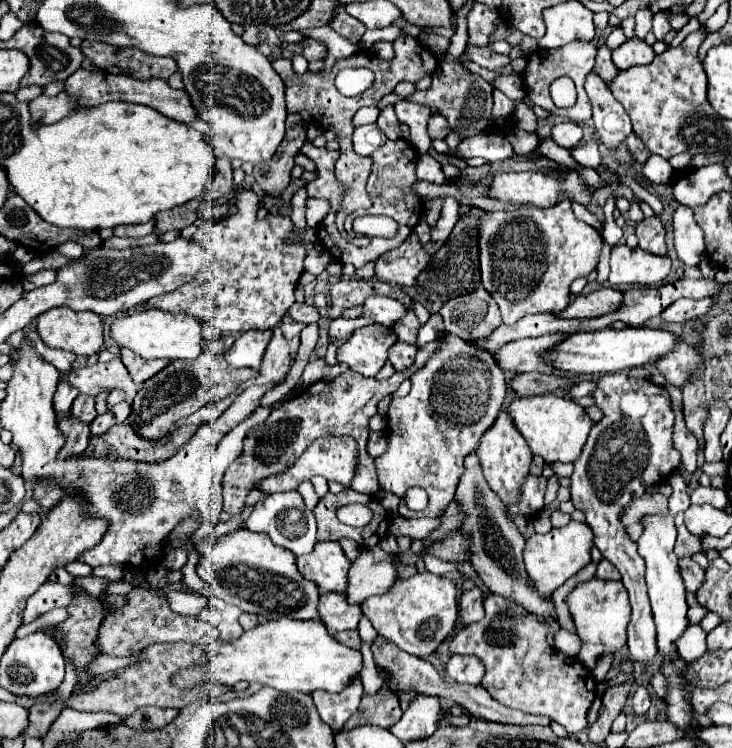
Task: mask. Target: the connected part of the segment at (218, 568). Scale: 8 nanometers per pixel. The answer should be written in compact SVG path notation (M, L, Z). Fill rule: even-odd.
M241 528L221 538L205 536L195 544L195 548L199 552L197 574L205 584L209 584L213 596L267 620L281 618L291 610L293 620L317 618L317 584L301 578L295 566L295 556L273 544L267 534L255 534Z

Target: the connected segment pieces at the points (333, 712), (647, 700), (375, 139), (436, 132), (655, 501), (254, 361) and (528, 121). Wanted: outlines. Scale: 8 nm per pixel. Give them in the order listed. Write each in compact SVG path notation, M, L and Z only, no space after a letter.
M351 682L345 690L337 694L329 694L325 690L317 690L311 694L313 704L321 714L321 720L327 722L335 732L339 732L345 720L359 708L361 696L363 696L361 682Z
M643 684L643 686L637 688L637 692L633 696L633 714L635 716L645 716L649 706L651 706L651 690L649 690L647 684Z
M377 124L359 126L353 132L353 146L355 146L355 152L361 156L371 156L385 142L387 142L387 136L379 130Z
M433 114L429 118L429 136L431 138L441 138L445 140L445 136L449 134L449 122L445 122L445 118L441 118L441 114Z
M659 492L653 494L643 494L641 498L635 498L625 512L621 512L621 524L631 526L635 524L635 518L641 518L643 514L659 514L667 512L667 498Z
M249 330L245 334L239 334L233 346L225 352L225 358L235 368L259 370L269 340L271 340L271 330Z
M517 102L517 108L513 112L513 118L515 118L517 128L523 128L527 132L537 132L537 116L533 114L533 110L527 104Z

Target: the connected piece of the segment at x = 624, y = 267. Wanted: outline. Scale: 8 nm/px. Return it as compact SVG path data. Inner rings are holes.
M617 244L611 250L611 274L609 284L639 284L653 286L665 280L671 270L671 260L667 256L653 256L641 248L629 248Z

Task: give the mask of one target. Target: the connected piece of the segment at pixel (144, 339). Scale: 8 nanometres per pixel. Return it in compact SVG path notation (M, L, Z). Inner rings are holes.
M157 308L117 316L111 324L109 334L119 346L129 348L131 352L147 360L155 360L155 358L193 360L201 354L201 340L203 340L201 324L197 318L187 316L187 314L171 314Z

